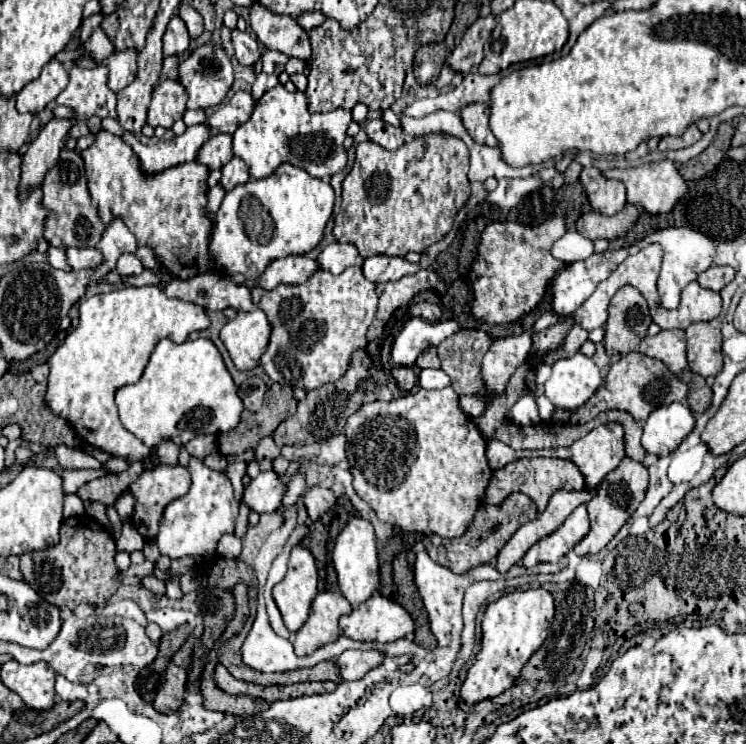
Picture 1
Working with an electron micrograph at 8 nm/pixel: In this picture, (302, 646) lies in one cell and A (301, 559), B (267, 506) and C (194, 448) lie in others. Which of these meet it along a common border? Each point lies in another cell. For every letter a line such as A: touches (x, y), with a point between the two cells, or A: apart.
A: touches (308, 613)
B: apart
C: apart

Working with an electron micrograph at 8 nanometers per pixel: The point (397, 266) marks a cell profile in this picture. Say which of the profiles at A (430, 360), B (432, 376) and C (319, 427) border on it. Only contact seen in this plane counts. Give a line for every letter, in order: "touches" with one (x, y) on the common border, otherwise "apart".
A: apart
B: apart
C: apart

